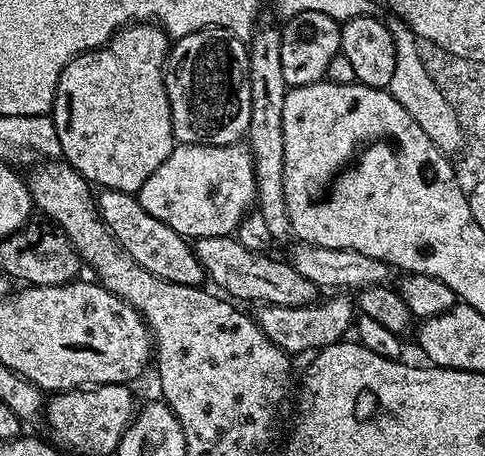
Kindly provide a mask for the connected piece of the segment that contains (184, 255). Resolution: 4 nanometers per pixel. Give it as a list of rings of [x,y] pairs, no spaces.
[[[99,190],[96,206],[112,237],[120,241],[120,245],[132,257],[132,261],[136,261],[136,265],[144,265],[148,273],[156,273],[156,277],[164,277],[164,281],[176,281],[180,285],[193,287],[203,282],[204,272],[193,246],[168,225],[164,225],[164,221],[156,221],[156,217],[149,215],[144,205],[140,205],[138,198],[131,192]]]

